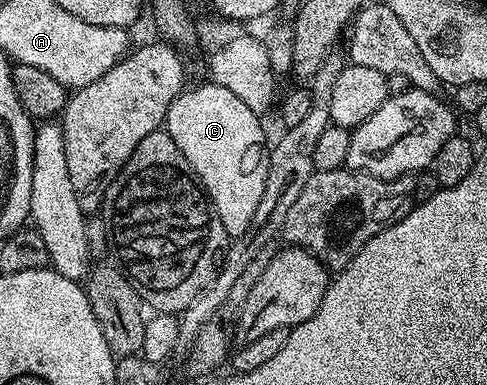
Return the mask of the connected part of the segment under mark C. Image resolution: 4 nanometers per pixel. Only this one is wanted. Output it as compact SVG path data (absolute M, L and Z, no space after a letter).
M212 83L186 88L171 103L165 116L163 126L166 133L175 139L175 147L183 151L183 159L197 176L205 196L208 197L213 212L219 223L223 223L226 238L242 237L251 227L251 218L255 215L255 207L259 207L259 198L263 196L263 187L267 183L267 144L265 145L265 129L261 126L262 118L251 111L234 92Z

